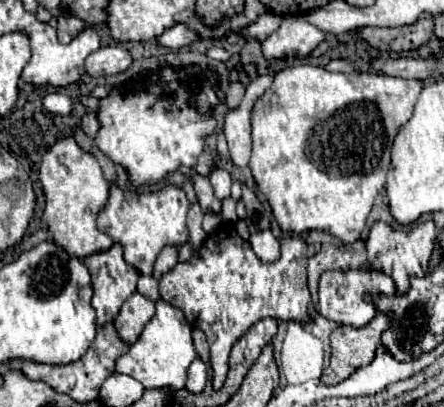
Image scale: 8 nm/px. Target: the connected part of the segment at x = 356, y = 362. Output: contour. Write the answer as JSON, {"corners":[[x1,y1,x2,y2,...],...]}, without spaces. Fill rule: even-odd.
{"corners":[[376,313,376,317,360,327,346,327,340,325,332,331,330,335,330,347,332,347,332,357,330,357,330,377,324,377,326,385,334,385,350,377,356,369,368,365,374,359,376,347,380,343,382,331,390,325,388,317,384,313]]}

